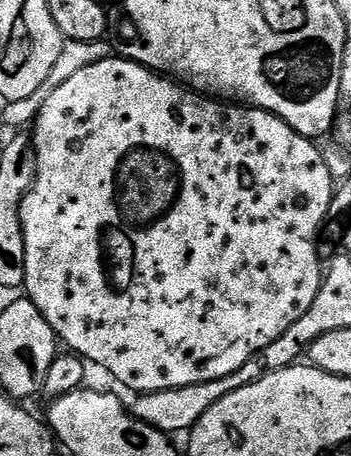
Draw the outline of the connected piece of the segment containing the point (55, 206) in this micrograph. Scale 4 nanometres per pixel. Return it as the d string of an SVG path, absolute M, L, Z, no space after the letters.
M120 55L82 67L70 75L62 87L50 91L50 99L42 103L31 130L36 148L36 178L22 199L20 222L26 243L26 275L22 286L27 300L42 311L46 323L54 327L57 338L64 341L75 356L85 362L101 365L120 385L133 389L133 394L170 391L198 383L210 383L226 375L234 375L242 363L263 353L278 335L298 323L320 290L322 265L316 250L316 236L328 219L334 179L322 149L315 140L295 133L281 117L264 109L225 103L195 92L167 76Z

